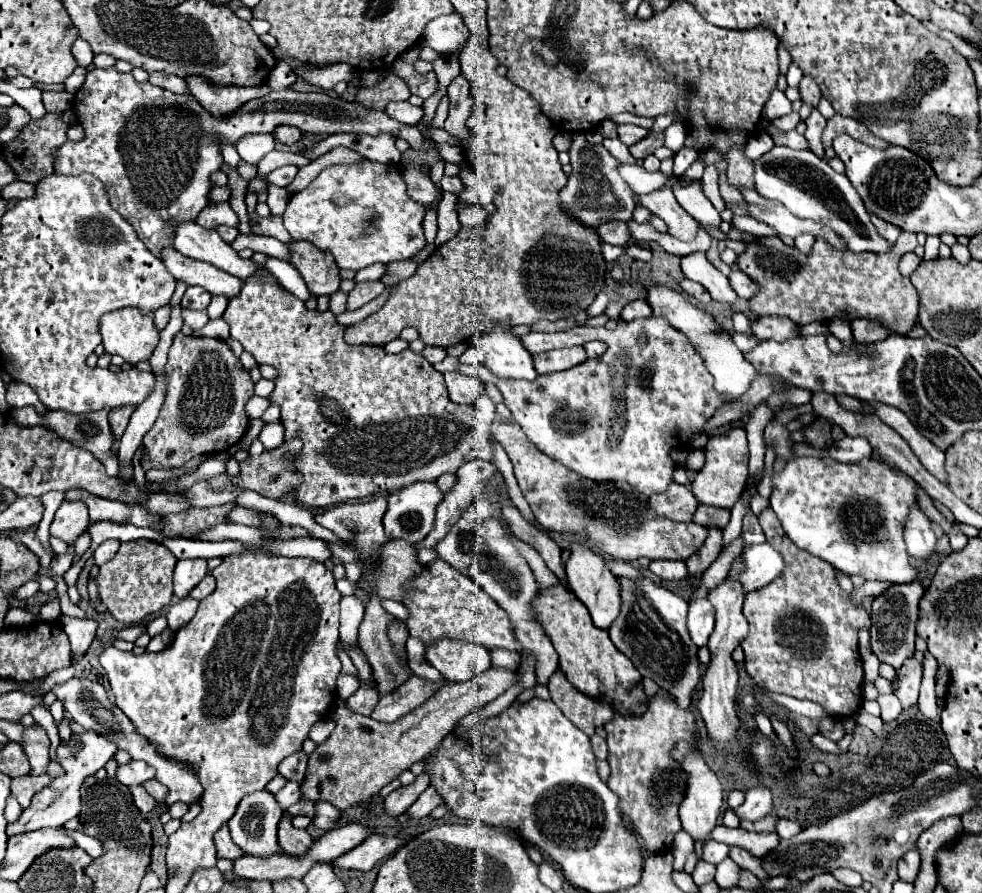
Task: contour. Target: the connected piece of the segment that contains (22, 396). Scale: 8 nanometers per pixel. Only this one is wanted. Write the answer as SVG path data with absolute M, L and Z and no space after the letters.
M15 380L7 386L6 401L13 409L33 405L39 414L47 412L47 408L41 404L35 391L30 386Z

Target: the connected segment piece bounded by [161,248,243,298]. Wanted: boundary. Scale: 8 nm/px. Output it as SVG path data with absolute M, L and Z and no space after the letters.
M163 248L163 256L161 256L163 266L167 266L167 270L181 282L193 286L201 286L211 294L223 294L227 298L233 298L239 294L243 280L207 264L207 262L199 262L193 258L187 258L183 254L179 254L175 248Z

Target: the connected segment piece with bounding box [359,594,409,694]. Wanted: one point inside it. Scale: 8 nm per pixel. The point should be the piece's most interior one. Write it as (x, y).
(373, 631)

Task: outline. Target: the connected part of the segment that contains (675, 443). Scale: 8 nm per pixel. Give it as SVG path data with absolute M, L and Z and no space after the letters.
M637 318L631 322L619 322L615 330L605 326L579 326L567 332L543 334L529 332L521 336L523 346L535 354L553 348L565 348L583 344L587 340L603 340L607 352L599 358L585 360L581 366L565 370L561 374L537 376L533 382L513 379L499 379L489 370L485 372L484 382L493 382L503 396L505 406L511 410L517 424L527 434L543 454L559 460L567 468L575 470L589 480L623 480L641 494L659 494L667 490L673 482L675 462L671 460L671 450L685 448L689 438L701 434L713 418L715 410L727 400L715 390L713 378L699 358L699 352L691 342L687 342L679 330L667 326L667 318Z

